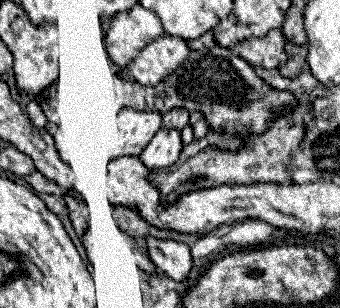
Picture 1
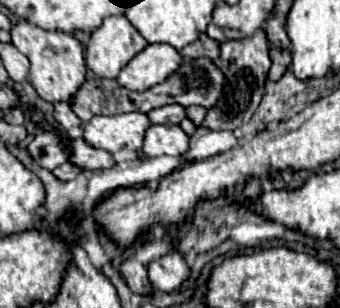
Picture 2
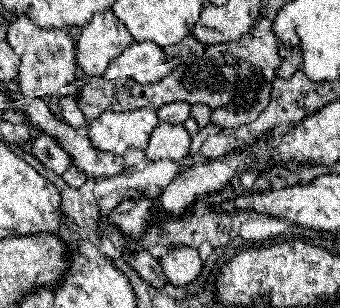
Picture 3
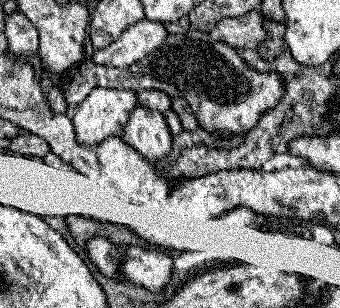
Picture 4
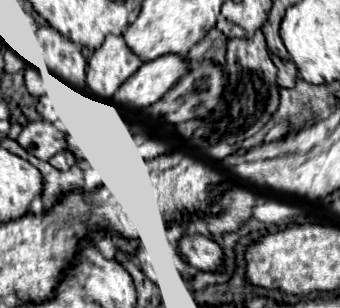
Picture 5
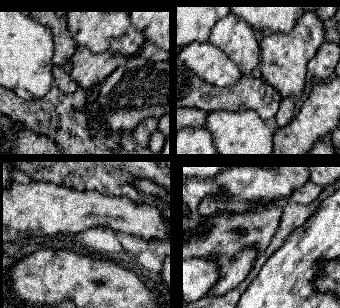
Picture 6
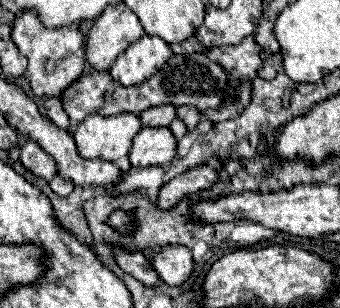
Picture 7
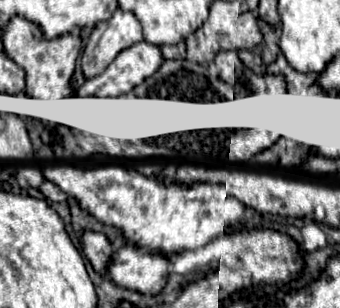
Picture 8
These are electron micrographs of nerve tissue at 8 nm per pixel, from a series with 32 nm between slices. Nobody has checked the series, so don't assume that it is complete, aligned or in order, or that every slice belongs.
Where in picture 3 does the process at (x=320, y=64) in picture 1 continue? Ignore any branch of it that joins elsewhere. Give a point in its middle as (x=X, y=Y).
(x=336, y=26)

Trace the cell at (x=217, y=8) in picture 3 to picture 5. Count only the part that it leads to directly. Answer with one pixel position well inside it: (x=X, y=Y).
(x=240, y=20)

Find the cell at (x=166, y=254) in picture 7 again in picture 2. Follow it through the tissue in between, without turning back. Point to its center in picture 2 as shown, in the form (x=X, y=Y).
(x=169, y=273)

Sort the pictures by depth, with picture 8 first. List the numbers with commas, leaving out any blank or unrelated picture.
8, 4, 1, 6, 7, 3, 2, 5

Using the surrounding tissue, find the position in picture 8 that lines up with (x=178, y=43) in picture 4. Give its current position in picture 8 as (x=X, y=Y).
(x=177, y=72)

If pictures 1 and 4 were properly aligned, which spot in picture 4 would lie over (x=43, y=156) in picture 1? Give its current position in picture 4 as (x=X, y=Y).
(x=61, y=139)

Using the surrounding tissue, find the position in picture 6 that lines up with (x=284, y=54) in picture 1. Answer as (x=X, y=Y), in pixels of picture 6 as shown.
(x=74, y=71)

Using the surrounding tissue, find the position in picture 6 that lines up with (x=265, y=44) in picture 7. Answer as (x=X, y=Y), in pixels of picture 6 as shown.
(x=64, y=56)

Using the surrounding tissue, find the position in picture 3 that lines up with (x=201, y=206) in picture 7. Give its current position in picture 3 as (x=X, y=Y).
(x=207, y=202)

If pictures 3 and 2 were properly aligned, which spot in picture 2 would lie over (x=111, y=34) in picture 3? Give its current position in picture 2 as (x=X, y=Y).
(x=123, y=38)

